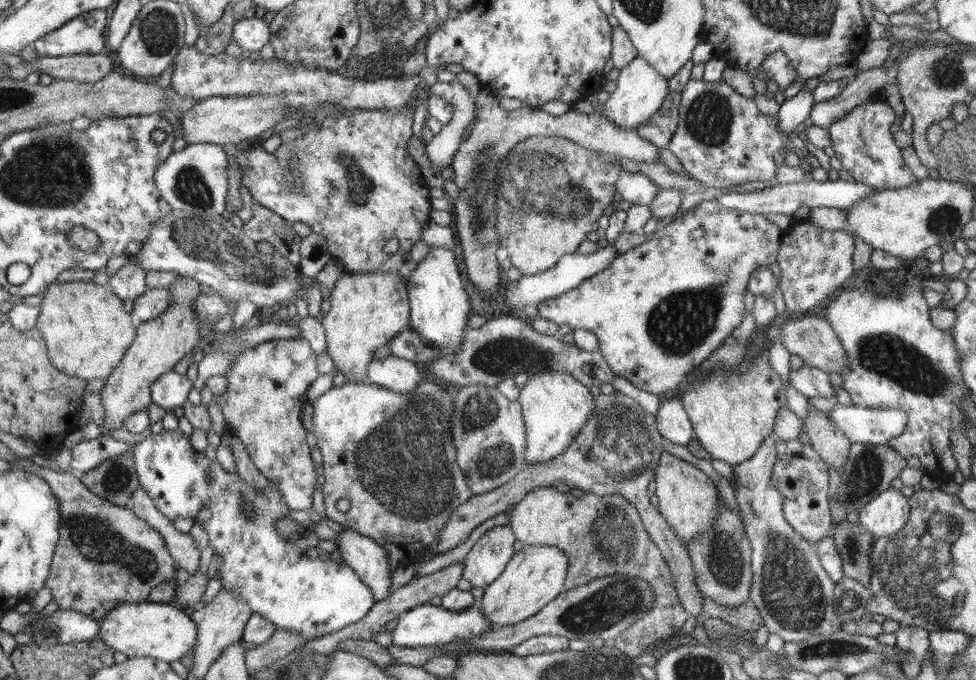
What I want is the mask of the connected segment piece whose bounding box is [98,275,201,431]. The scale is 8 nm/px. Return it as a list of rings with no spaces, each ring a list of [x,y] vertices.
[[[182,275],[178,282],[168,286],[172,304],[168,310],[152,320],[138,322],[136,336],[114,371],[105,378],[106,384],[98,392],[102,406],[101,424],[109,430],[119,430],[124,427],[126,418],[134,412],[147,410],[153,403],[151,387],[158,378],[173,371],[180,359],[190,353],[199,343],[200,326],[198,314],[194,310],[196,295],[200,295],[200,284],[190,276]]]

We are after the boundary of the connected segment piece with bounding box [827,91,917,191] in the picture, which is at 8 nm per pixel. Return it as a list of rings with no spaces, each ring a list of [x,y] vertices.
[[[875,91],[866,102],[854,106],[844,118],[832,122],[827,128],[835,157],[848,171],[852,181],[866,184],[874,191],[897,189],[910,186],[917,178],[906,166],[900,147],[894,141],[890,126],[896,122],[894,110],[885,102],[883,93]]]

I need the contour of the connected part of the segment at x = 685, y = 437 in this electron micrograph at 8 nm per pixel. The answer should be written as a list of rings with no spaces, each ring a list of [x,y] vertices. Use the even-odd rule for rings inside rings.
[[[663,399],[655,420],[660,435],[672,444],[688,447],[695,437],[692,424],[678,399]]]

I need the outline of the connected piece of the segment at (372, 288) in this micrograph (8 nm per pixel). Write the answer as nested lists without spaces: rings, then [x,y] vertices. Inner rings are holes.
[[[401,272],[344,273],[330,292],[330,310],[323,314],[322,325],[326,333],[326,353],[333,360],[335,370],[346,377],[347,382],[366,385],[369,364],[376,350],[388,346],[398,332],[411,329],[410,303],[408,303],[407,280]]]

